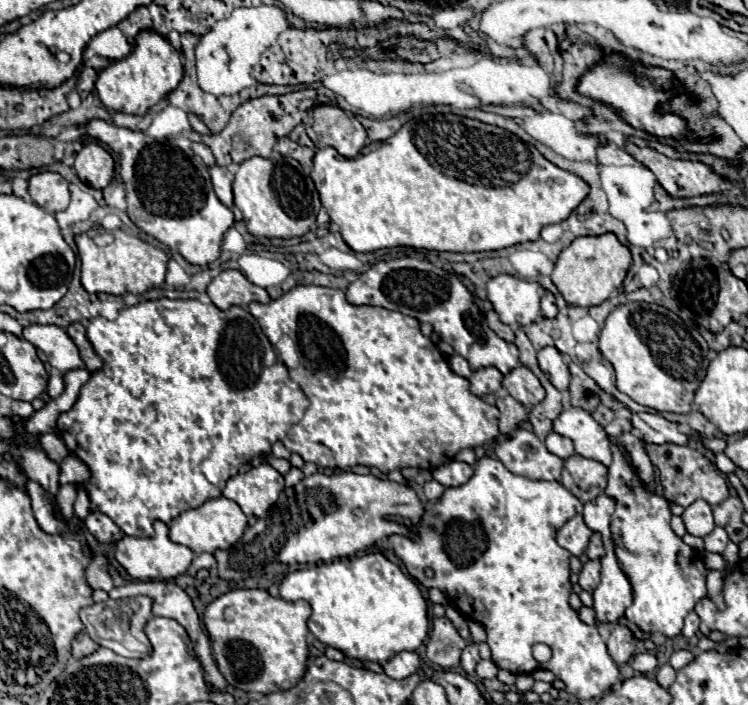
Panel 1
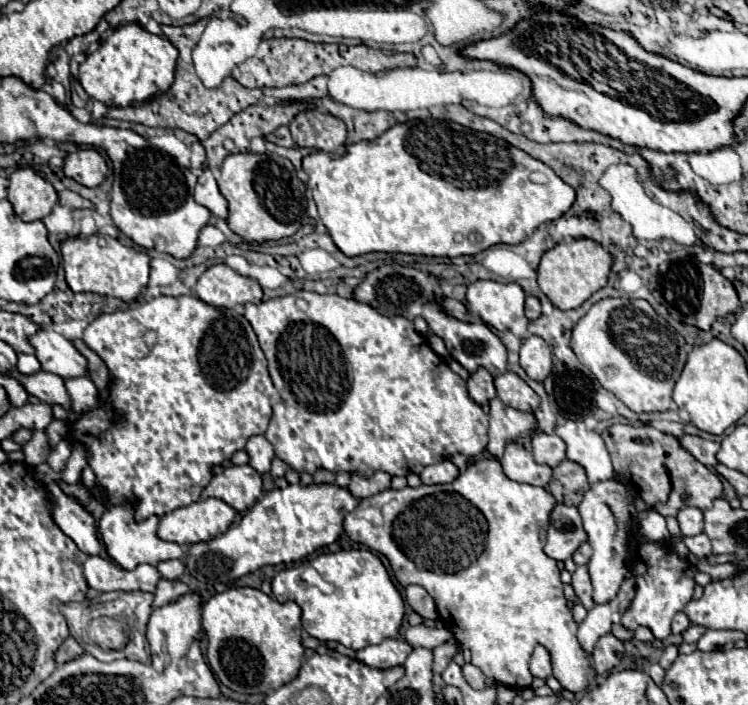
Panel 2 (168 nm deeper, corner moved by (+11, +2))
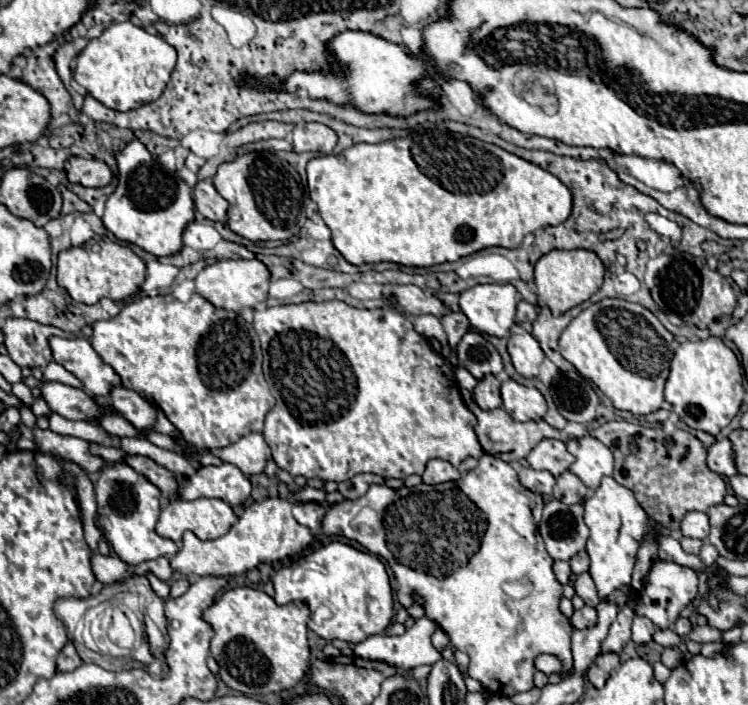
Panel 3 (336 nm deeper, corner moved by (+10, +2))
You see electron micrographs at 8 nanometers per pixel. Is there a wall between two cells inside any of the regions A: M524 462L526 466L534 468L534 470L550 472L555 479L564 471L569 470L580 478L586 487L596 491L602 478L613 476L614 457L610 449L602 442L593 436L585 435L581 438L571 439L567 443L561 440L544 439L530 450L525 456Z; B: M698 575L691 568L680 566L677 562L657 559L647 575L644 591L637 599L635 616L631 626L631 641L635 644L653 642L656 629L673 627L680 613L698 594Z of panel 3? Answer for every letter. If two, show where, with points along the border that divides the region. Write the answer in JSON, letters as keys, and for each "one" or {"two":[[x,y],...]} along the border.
{"A":{"two":[[566,443],[566,449],[574,459],[568,466],[569,469]]},"B":{"two":[[635,613],[637,612],[647,617],[657,628]]}}

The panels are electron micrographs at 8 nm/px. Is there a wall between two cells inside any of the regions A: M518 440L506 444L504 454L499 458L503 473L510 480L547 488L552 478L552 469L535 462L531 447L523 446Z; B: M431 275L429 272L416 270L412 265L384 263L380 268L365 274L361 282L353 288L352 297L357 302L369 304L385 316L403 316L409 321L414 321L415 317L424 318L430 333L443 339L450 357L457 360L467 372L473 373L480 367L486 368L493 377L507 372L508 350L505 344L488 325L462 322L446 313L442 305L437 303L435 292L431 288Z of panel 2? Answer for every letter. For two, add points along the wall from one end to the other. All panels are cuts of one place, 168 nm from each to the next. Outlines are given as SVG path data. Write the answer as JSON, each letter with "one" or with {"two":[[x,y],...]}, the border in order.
{"A":"one","B":"one"}

